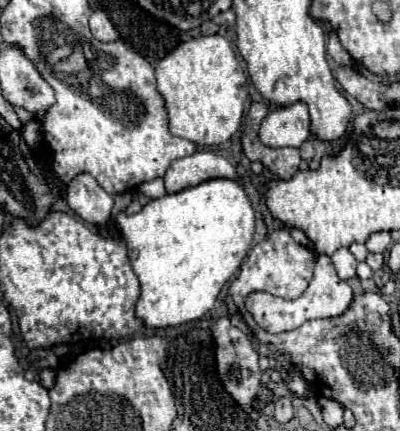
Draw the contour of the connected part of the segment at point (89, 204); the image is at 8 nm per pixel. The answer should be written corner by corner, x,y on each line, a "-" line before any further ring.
79,173
67,183
69,207
83,217
87,223
105,225
111,217
113,197
103,191
103,187
89,173

